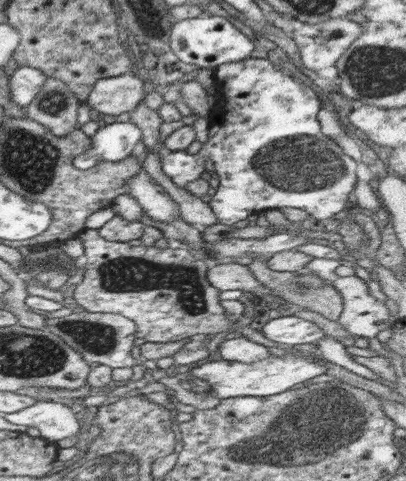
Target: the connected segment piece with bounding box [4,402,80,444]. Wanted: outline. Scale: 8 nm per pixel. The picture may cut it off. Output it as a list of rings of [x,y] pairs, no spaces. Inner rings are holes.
[[[37,402],[19,412],[4,414],[10,424],[38,428],[42,439],[57,441],[80,435],[80,426],[71,408],[56,402]]]

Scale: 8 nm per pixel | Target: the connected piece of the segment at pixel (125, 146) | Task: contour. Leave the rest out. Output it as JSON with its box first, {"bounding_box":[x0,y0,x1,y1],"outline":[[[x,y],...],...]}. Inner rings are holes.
{"bounding_box":[74,121,141,170],"outline":[[[132,121],[114,122],[100,127],[90,140],[90,148],[74,158],[74,167],[80,170],[94,167],[98,161],[120,162],[133,154],[134,147],[141,140],[141,130]]]}

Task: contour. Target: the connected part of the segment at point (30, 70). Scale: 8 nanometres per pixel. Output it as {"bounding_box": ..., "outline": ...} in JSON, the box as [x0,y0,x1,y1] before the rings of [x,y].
{"bounding_box":[8,65,48,108],"outline":[[[23,65],[16,68],[8,78],[8,85],[12,94],[11,100],[21,107],[26,108],[39,90],[44,88],[44,82],[48,80],[48,74],[33,66]]]}

